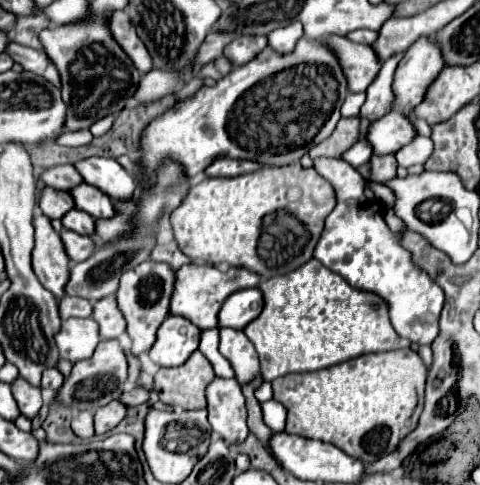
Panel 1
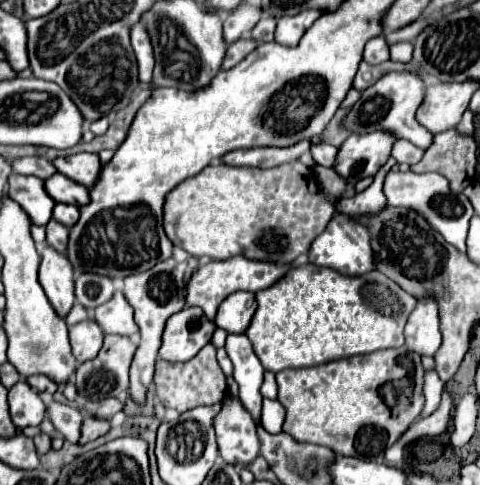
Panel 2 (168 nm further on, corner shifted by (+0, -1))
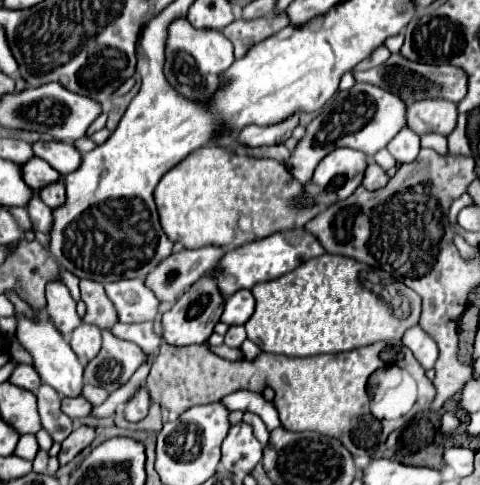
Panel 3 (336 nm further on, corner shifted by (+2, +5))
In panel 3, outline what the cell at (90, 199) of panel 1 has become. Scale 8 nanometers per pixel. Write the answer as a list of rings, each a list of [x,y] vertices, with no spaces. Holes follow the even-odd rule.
[[[40,158],[26,162],[22,166],[22,176],[24,176],[24,182],[34,190],[44,188],[44,184],[54,184],[56,180],[62,180],[62,176],[54,168],[48,168],[48,164],[44,164],[44,160]]]

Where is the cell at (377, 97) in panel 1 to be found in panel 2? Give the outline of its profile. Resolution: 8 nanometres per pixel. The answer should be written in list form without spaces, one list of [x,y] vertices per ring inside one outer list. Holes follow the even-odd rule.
[[[396,42],[390,46],[390,58],[396,62],[410,62],[412,60],[412,44],[410,42]]]

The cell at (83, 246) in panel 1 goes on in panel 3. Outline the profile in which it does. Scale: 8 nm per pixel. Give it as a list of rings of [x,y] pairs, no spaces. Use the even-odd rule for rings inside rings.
[[[34,196],[28,204],[28,214],[30,214],[30,222],[34,226],[34,230],[48,234],[50,226],[52,226],[52,210],[40,200],[40,196]]]

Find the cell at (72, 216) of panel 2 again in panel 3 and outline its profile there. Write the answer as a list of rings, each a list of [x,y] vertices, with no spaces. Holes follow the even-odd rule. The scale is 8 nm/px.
[[[56,182],[56,184],[50,184],[50,186],[42,188],[40,190],[40,200],[46,206],[50,206],[52,210],[60,208],[60,204],[64,204],[64,200],[66,200],[66,188],[64,188],[64,184]]]

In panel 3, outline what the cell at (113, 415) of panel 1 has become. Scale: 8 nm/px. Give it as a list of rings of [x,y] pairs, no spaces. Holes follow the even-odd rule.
[[[78,426],[64,442],[62,442],[62,450],[58,454],[58,460],[60,460],[60,466],[68,464],[78,452],[82,452],[96,436],[96,430],[90,428],[90,426]]]

